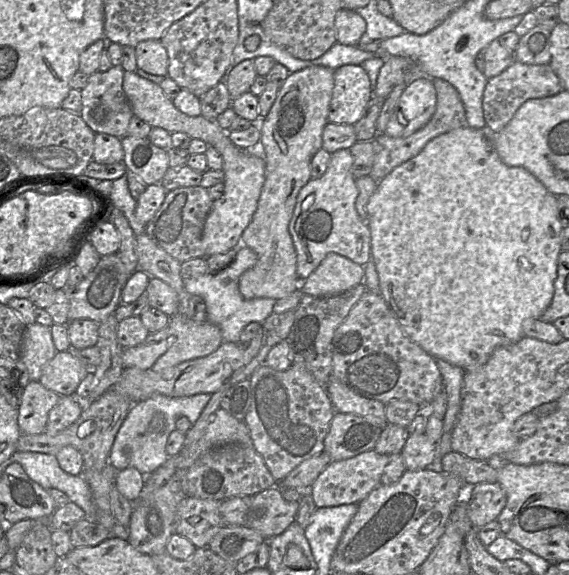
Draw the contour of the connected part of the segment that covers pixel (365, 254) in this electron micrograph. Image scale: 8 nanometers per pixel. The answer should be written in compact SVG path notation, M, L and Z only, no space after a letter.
M350 149L332 153L326 172L320 178L310 179L298 194L289 231L297 253L299 280L306 280L329 253L345 256L362 266L371 260L371 232L355 206L359 190L352 166Z

